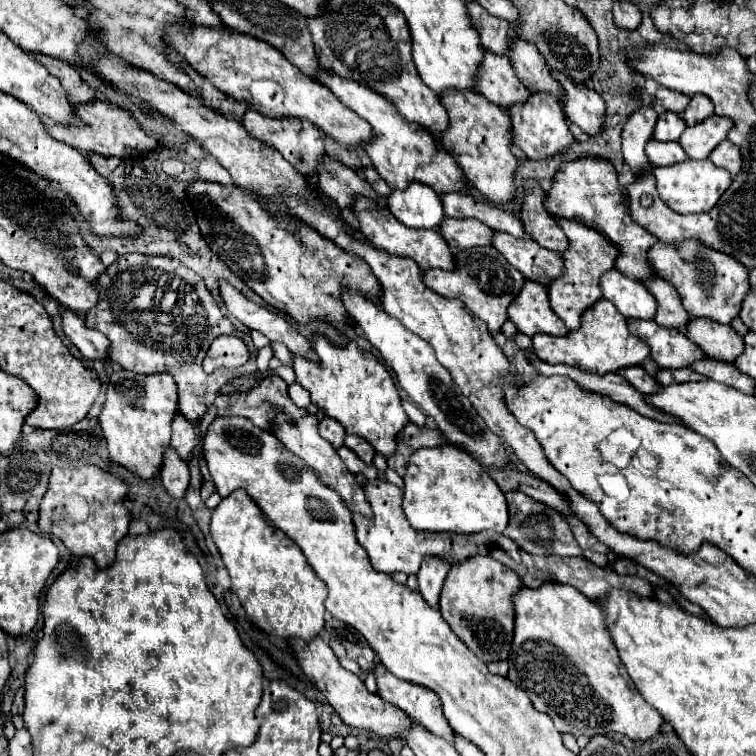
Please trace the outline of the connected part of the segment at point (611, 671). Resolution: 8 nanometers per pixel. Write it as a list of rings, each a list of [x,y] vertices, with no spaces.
[[[546,581],[538,589],[520,587],[512,595],[512,603],[516,609],[516,623],[508,655],[508,679],[528,693],[538,711],[548,713],[560,733],[572,733],[576,737],[622,733],[634,741],[646,741],[660,731],[664,723],[662,715],[650,707],[650,703],[646,703],[646,699],[634,687],[604,627],[604,613],[594,601],[584,597],[572,585]]]

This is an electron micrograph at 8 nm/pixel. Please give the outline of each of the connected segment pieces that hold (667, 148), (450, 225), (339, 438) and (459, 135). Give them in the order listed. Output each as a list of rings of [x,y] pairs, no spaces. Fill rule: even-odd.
[[[648,141],[648,161],[652,161],[654,167],[660,165],[674,165],[678,161],[688,159],[688,155],[684,153],[684,149],[680,147],[680,143],[662,143],[662,141]]]
[[[444,217],[444,225],[440,225],[440,235],[454,249],[468,249],[476,245],[490,245],[494,231],[488,229],[482,221],[456,221]]]
[[[324,417],[324,419],[320,419],[320,435],[322,435],[328,443],[332,443],[336,449],[340,449],[340,447],[344,445],[344,435],[346,435],[346,431],[344,431],[344,427],[342,427],[340,423],[332,421],[330,417]]]
[[[446,93],[440,97],[448,111],[448,127],[440,133],[444,149],[452,153],[468,183],[474,185],[490,203],[506,203],[514,199],[516,157],[510,151],[510,117],[498,105],[492,105],[480,93]]]

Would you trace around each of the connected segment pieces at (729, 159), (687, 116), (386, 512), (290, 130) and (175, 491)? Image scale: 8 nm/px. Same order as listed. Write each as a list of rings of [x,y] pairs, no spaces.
[[[724,139],[712,153],[710,153],[710,161],[726,171],[730,171],[732,175],[736,175],[742,167],[742,155],[740,149],[736,145],[732,145],[728,139]]]
[[[694,95],[692,101],[690,101],[690,105],[686,107],[686,111],[682,113],[682,119],[686,121],[686,125],[692,127],[692,125],[700,123],[702,119],[710,117],[712,113],[714,113],[712,101],[708,97],[704,97],[704,95]]]
[[[366,479],[364,483],[366,499],[370,501],[374,517],[364,517],[360,513],[354,513],[354,525],[356,525],[356,537],[360,545],[368,551],[368,557],[372,561],[372,567],[382,573],[418,573],[420,561],[424,555],[446,555],[446,557],[468,557],[468,555],[488,555],[488,545],[494,543],[500,549],[508,551],[508,539],[504,535],[498,535],[492,530],[484,530],[476,535],[468,537],[452,537],[452,533],[420,533],[408,525],[408,519],[402,511],[402,489],[396,485],[382,481],[382,479]]]
[[[248,109],[242,125],[246,127],[248,133],[252,133],[252,137],[272,145],[274,149],[278,149],[282,153],[282,157],[300,173],[306,175],[314,175],[316,173],[316,165],[322,159],[324,151],[324,143],[322,143],[322,133],[320,129],[316,129],[316,125],[312,125],[310,121],[288,121],[288,117],[276,121],[274,117],[264,117],[260,113],[256,113],[256,109]]]
[[[170,445],[168,449],[164,449],[164,465],[160,469],[160,479],[168,491],[168,495],[182,499],[186,489],[188,489],[188,481],[190,481],[190,471],[188,471],[188,463],[176,453],[176,449],[172,451]]]

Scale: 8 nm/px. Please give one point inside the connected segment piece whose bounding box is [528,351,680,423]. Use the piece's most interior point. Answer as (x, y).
(609, 385)

